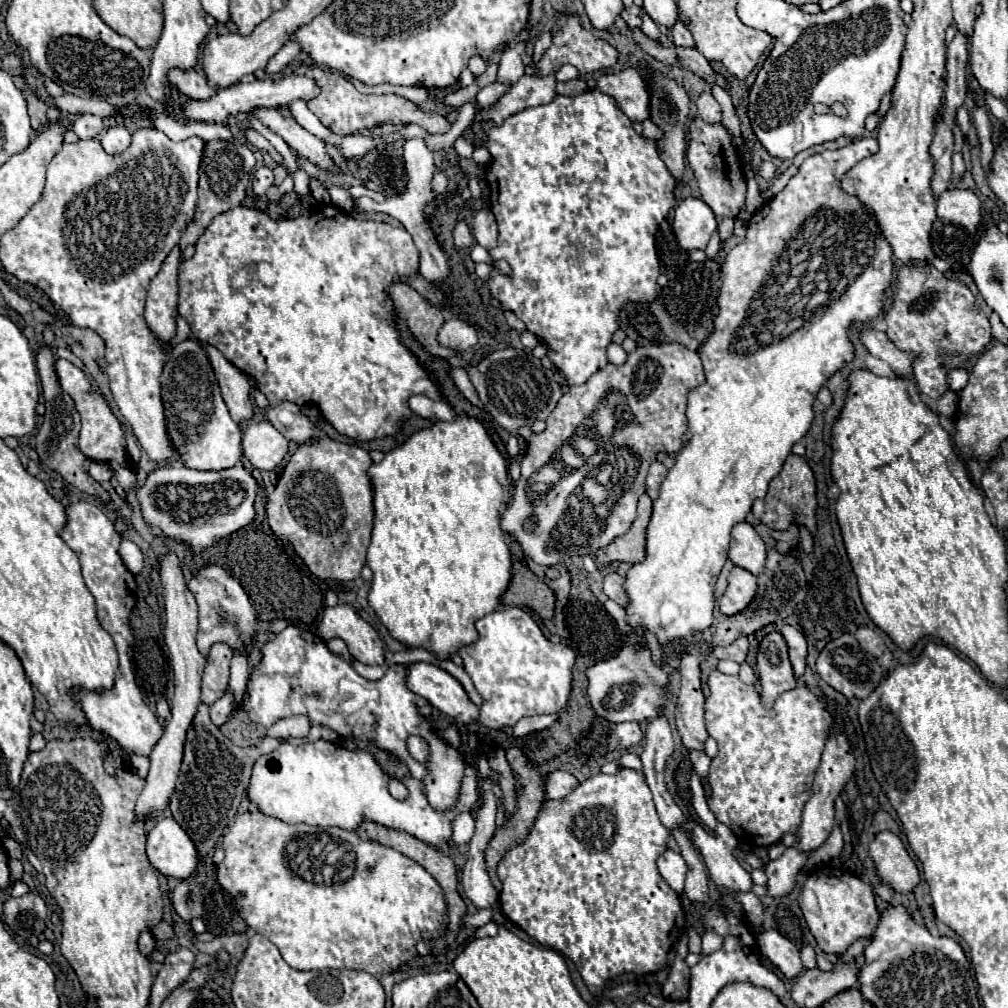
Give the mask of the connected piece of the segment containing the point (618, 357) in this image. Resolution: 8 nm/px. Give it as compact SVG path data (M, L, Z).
M610 344L608 346L608 360L610 360L610 364L616 364L616 366L622 366L626 360L628 360L628 354L622 350L622 346L618 346L618 344Z

